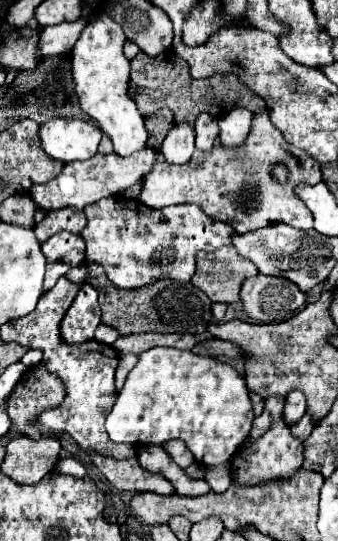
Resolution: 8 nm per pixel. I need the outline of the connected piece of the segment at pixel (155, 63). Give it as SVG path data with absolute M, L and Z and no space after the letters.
M139 52L131 60L131 80L129 80L129 98L137 104L139 114L145 118L159 112L161 108L169 108L175 116L175 124L189 124L195 126L197 114L209 112L215 118L221 118L221 114L235 110L235 108L247 108L253 114L265 110L265 102L253 92L245 88L235 76L209 76L203 80L195 80L189 74L189 64L183 58L177 58L177 54L163 52L155 58L149 58L145 52Z

